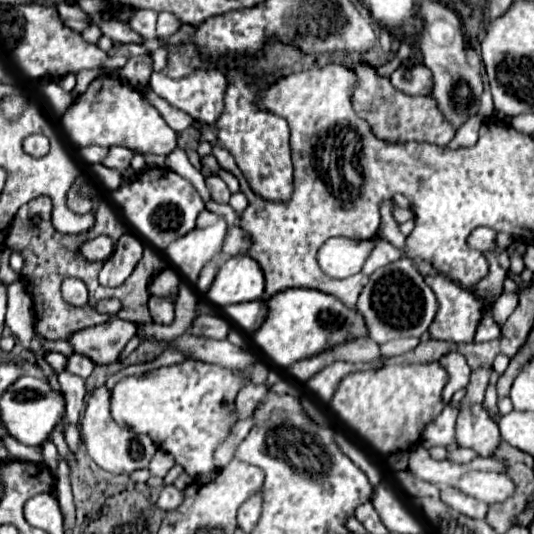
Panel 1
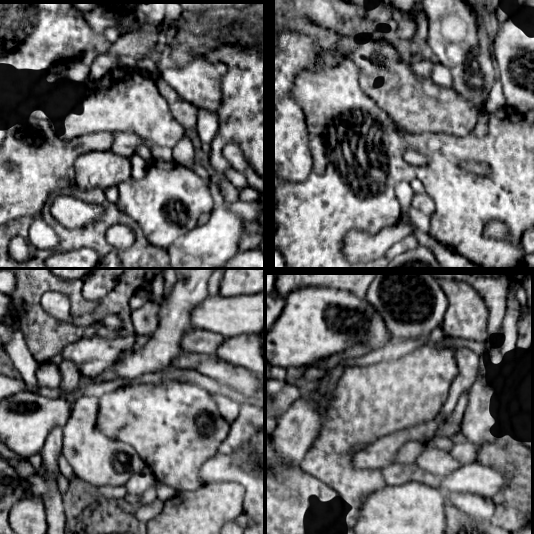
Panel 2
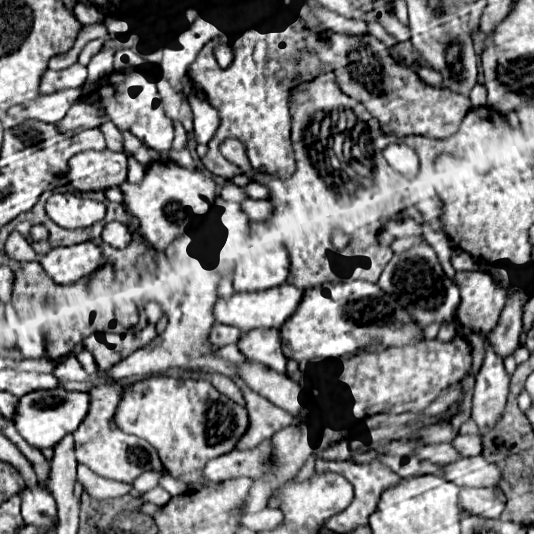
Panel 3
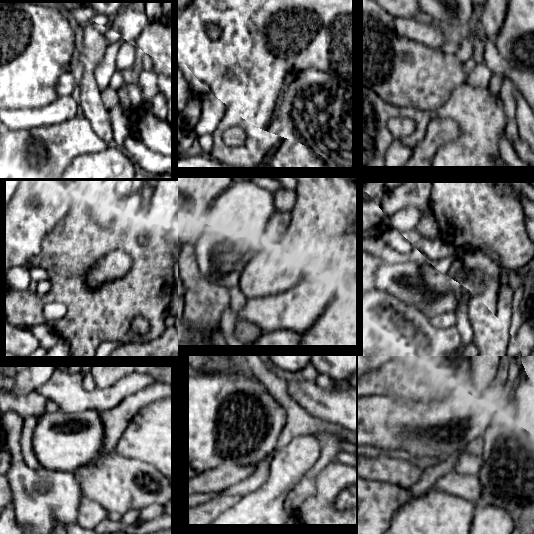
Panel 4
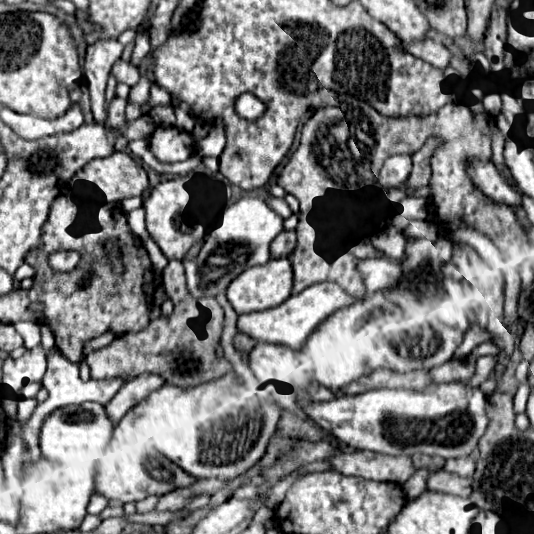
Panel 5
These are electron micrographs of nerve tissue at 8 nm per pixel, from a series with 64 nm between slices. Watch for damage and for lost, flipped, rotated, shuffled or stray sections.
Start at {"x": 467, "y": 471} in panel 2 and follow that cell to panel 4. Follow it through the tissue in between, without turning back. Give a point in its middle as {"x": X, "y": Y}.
{"x": 464, "y": 486}

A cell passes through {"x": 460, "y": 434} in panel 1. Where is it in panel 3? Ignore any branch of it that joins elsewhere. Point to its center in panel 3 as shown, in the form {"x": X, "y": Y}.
{"x": 491, "y": 390}

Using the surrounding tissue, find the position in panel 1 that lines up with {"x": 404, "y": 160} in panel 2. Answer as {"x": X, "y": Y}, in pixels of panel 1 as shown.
{"x": 386, "y": 169}

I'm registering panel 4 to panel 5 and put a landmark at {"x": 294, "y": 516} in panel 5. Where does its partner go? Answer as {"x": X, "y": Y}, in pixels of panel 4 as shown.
{"x": 307, "y": 509}

